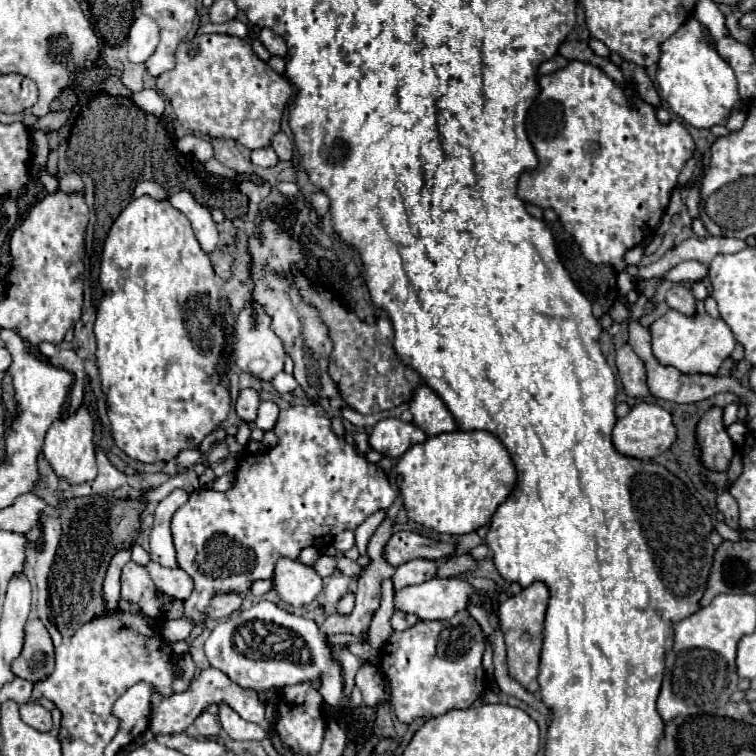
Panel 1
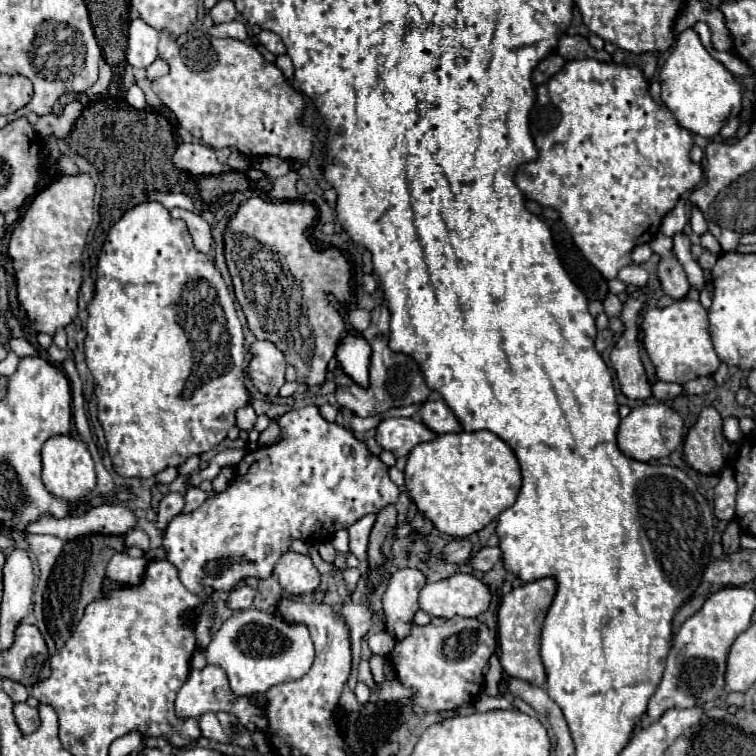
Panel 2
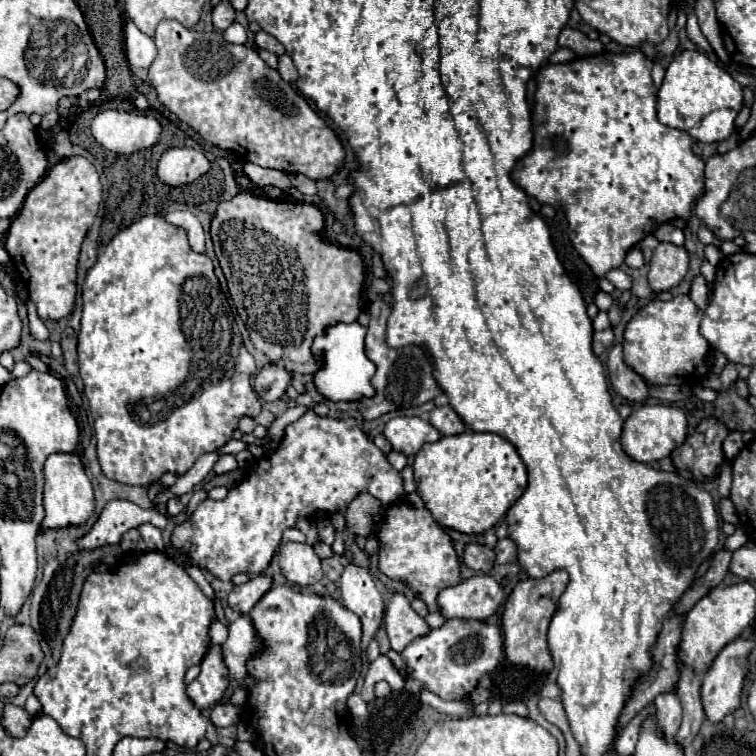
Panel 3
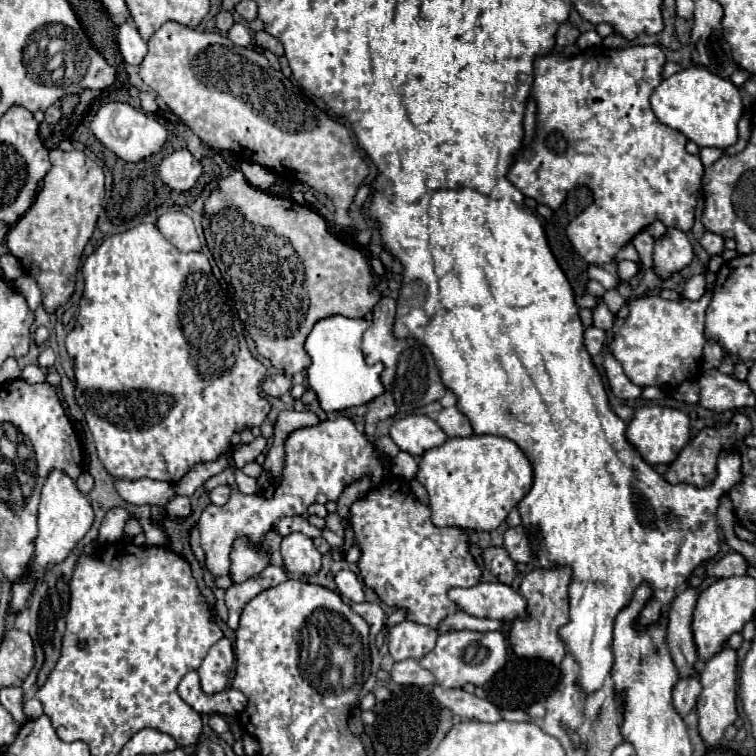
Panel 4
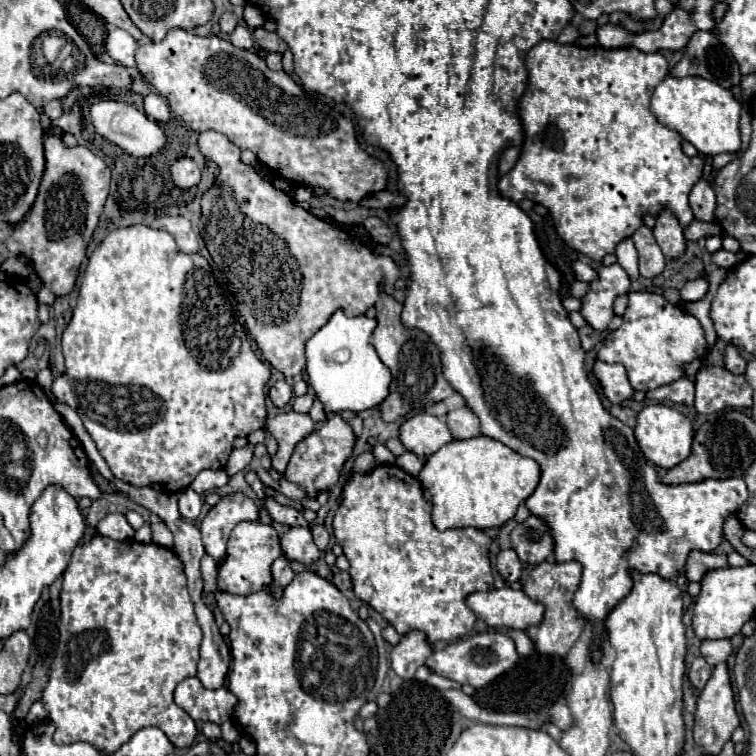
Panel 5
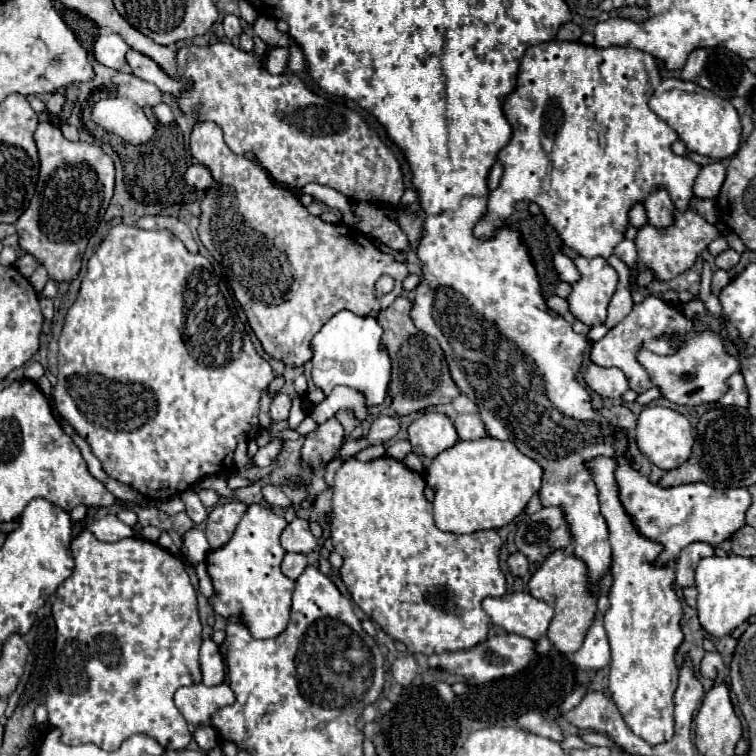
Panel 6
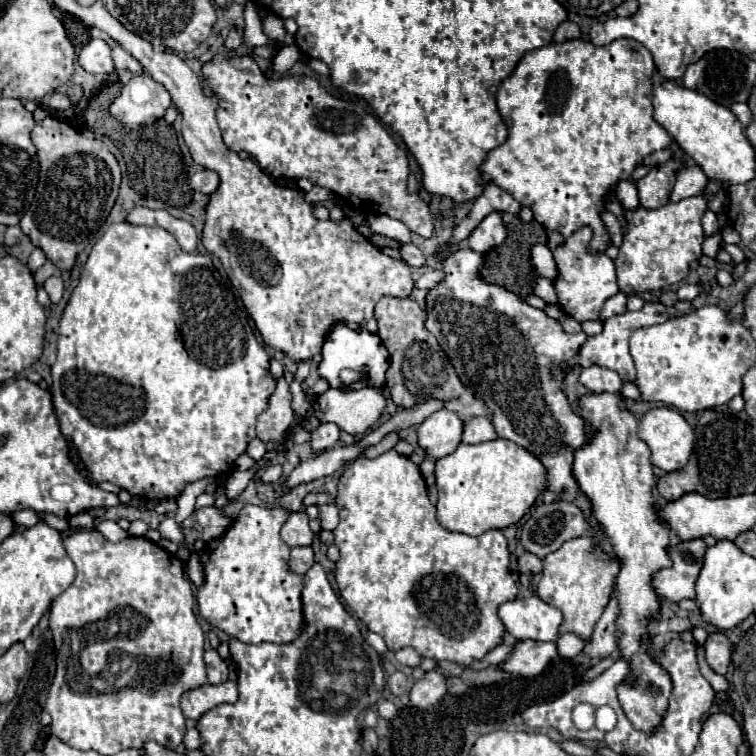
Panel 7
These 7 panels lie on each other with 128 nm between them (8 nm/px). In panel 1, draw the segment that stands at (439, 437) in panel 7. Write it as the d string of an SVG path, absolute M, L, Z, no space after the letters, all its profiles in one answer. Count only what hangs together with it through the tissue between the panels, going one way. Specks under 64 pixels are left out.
M386 418L374 426L370 434L370 446L388 458L398 458L410 446L420 444L426 438L426 432L416 424L404 422L400 418Z

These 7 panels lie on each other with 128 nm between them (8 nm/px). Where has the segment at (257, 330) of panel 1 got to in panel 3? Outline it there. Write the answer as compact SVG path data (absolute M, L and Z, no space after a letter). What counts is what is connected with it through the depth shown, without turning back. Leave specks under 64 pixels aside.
M270 364L270 366L262 368L256 376L256 382L254 382L258 396L266 402L278 400L286 392L288 386L290 386L290 374L278 364Z

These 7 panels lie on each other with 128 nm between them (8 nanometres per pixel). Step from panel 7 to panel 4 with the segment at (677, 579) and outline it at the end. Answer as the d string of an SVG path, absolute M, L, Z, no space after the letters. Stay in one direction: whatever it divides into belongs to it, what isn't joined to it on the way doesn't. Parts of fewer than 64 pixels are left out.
M730 552L726 556L722 556L720 560L708 562L706 564L706 576L714 576L714 578L728 578L728 576L742 576L746 574L746 566L748 562L744 560L744 556Z

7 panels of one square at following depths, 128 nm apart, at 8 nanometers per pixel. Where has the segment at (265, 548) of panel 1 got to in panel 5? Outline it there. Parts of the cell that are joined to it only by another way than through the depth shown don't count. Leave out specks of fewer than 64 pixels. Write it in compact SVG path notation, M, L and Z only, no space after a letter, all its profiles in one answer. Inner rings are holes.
M330 414L328 420L324 420L312 434L308 434L296 446L296 450L288 462L288 468L286 468L286 478L290 482L302 486L310 496L316 496L318 490L330 490L340 478L340 470L352 452L354 440L356 440L354 432L346 424L346 420L342 420L340 414ZM240 492L222 498L202 520L200 532L204 548L216 562L224 558L230 532L242 520L258 520L258 510L256 504Z

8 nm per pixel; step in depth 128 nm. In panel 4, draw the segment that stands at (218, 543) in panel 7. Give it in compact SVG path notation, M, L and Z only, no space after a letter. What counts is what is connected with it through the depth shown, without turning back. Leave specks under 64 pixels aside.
M238 536L230 552L230 578L234 584L246 582L260 574L270 564L270 554L262 542L252 542L246 536Z

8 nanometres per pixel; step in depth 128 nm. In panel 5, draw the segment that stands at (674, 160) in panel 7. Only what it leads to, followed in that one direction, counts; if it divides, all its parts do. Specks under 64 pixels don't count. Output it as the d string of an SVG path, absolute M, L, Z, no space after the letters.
M664 208L658 216L656 216L656 226L652 228L658 246L662 248L664 256L668 258L678 258L680 254L684 254L686 250L686 240L682 234L682 226L678 222L678 218Z

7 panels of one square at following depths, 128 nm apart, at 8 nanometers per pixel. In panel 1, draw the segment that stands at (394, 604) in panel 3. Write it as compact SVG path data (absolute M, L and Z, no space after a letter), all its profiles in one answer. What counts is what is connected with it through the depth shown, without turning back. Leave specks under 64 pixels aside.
M410 560L408 564L396 568L396 574L392 576L394 592L412 584L422 584L434 576L436 576L436 564L432 564L430 560Z

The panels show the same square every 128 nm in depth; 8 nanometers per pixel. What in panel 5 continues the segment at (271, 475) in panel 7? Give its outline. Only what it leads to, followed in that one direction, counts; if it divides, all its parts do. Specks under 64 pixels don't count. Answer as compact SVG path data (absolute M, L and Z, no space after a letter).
M204 470L196 476L196 480L190 484L190 488L196 490L198 494L204 494L204 492L212 492L212 490L224 486L228 480L230 480L230 476L228 474L220 476L220 470Z

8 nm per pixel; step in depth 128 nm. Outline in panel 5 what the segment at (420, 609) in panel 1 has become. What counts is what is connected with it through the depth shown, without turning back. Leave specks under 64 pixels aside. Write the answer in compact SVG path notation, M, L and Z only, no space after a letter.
M504 586L490 592L474 592L466 598L466 604L474 610L478 620L484 620L492 628L528 630L544 620L544 606L530 600L522 590Z

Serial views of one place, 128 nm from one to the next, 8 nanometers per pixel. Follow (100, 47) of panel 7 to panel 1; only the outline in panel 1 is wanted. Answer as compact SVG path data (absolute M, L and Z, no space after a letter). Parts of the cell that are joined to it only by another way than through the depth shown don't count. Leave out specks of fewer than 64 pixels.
M138 16L128 34L128 60L134 64L146 62L160 42L158 24L150 16Z

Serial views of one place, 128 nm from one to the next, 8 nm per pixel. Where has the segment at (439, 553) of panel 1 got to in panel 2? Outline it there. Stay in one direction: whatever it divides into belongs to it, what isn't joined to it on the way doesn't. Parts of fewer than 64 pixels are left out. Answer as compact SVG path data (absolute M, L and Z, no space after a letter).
M468 538L452 540L444 548L444 560L454 562L454 564L468 564L472 560L472 542Z

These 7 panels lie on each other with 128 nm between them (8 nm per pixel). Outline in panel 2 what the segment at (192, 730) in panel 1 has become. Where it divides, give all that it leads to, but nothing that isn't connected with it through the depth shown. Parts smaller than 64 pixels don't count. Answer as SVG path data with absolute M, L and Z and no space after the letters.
M204 714L200 718L200 730L202 730L202 736L208 738L208 740L216 740L216 742L222 742L222 744L232 744L232 738L226 736L226 732L222 730L216 714Z

